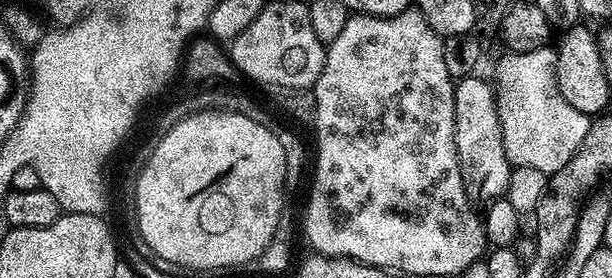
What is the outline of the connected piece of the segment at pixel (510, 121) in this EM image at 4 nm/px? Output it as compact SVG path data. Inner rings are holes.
M551 45L538 48L534 52L505 53L505 58L496 66L496 78L494 77L496 107L508 161L513 166L538 168L538 172L546 175L555 173L574 156L582 138L586 136L590 123L589 115L572 108L558 90L558 84L555 82L556 53L557 51Z

